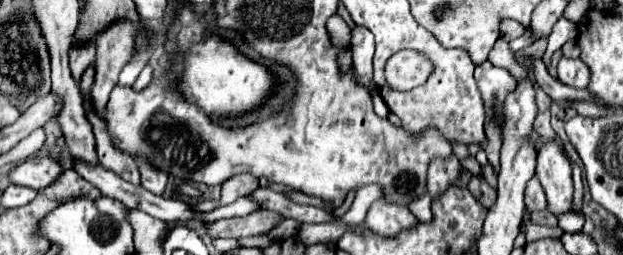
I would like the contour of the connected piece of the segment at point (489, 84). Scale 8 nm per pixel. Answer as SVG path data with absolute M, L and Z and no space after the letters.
M484 61L482 65L476 67L474 79L482 93L486 117L490 117L490 109L494 109L494 105L498 105L498 121L502 121L502 101L506 99L506 93L510 93L510 89L514 89L516 79L510 75L510 71L496 67L490 61Z

